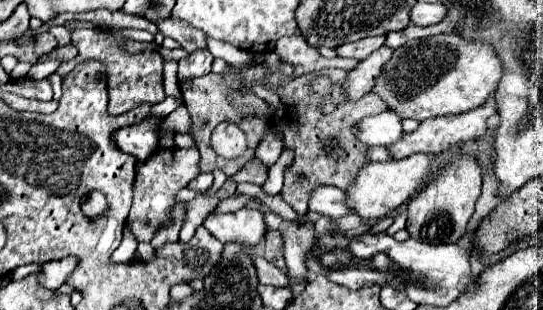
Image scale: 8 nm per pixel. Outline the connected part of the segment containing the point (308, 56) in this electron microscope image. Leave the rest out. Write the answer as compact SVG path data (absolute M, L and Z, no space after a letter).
M292 35L292 37L284 37L276 43L274 51L278 53L278 57L290 65L294 65L294 73L292 77L300 77L306 73L318 73L320 69L328 69L328 67L340 67L340 69L354 69L358 65L358 59L344 59L344 57L336 57L336 59L326 59L318 53L318 49L308 47L308 43L304 41L302 35Z

